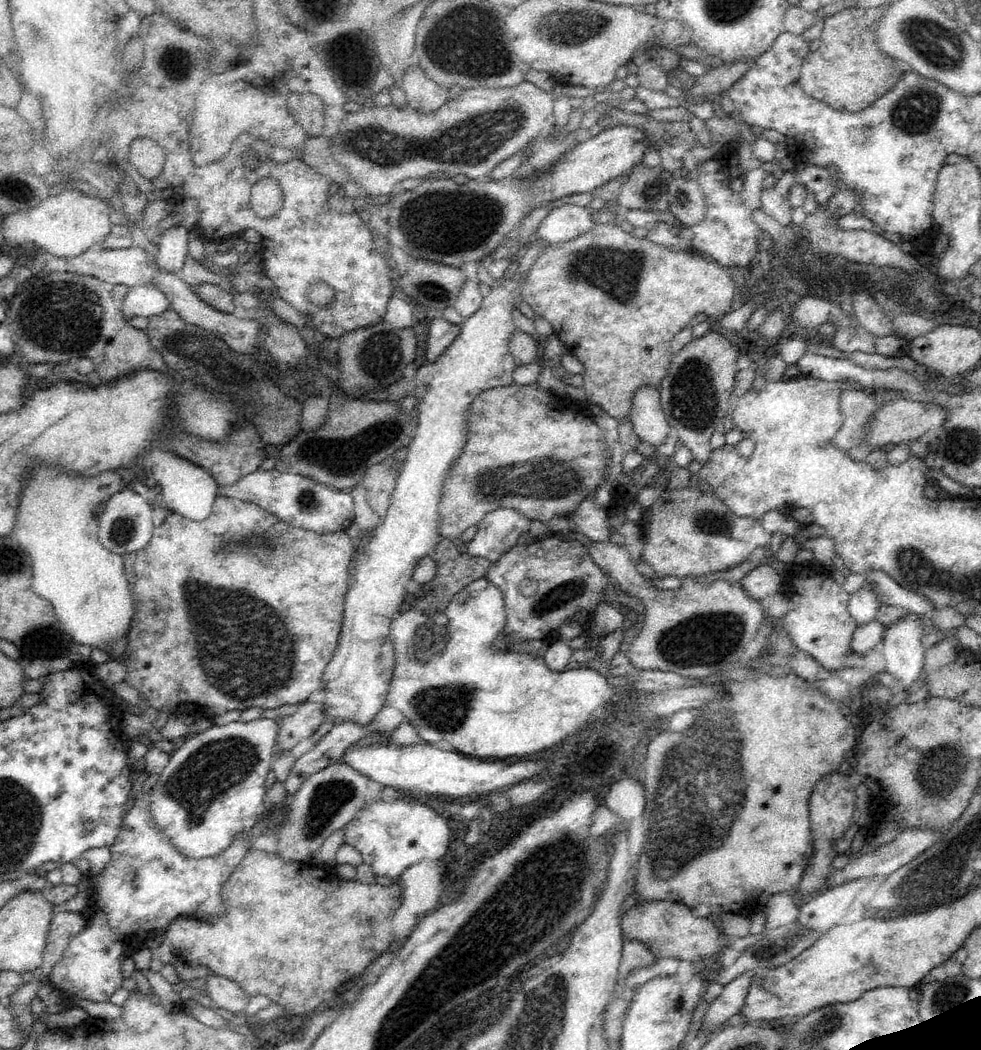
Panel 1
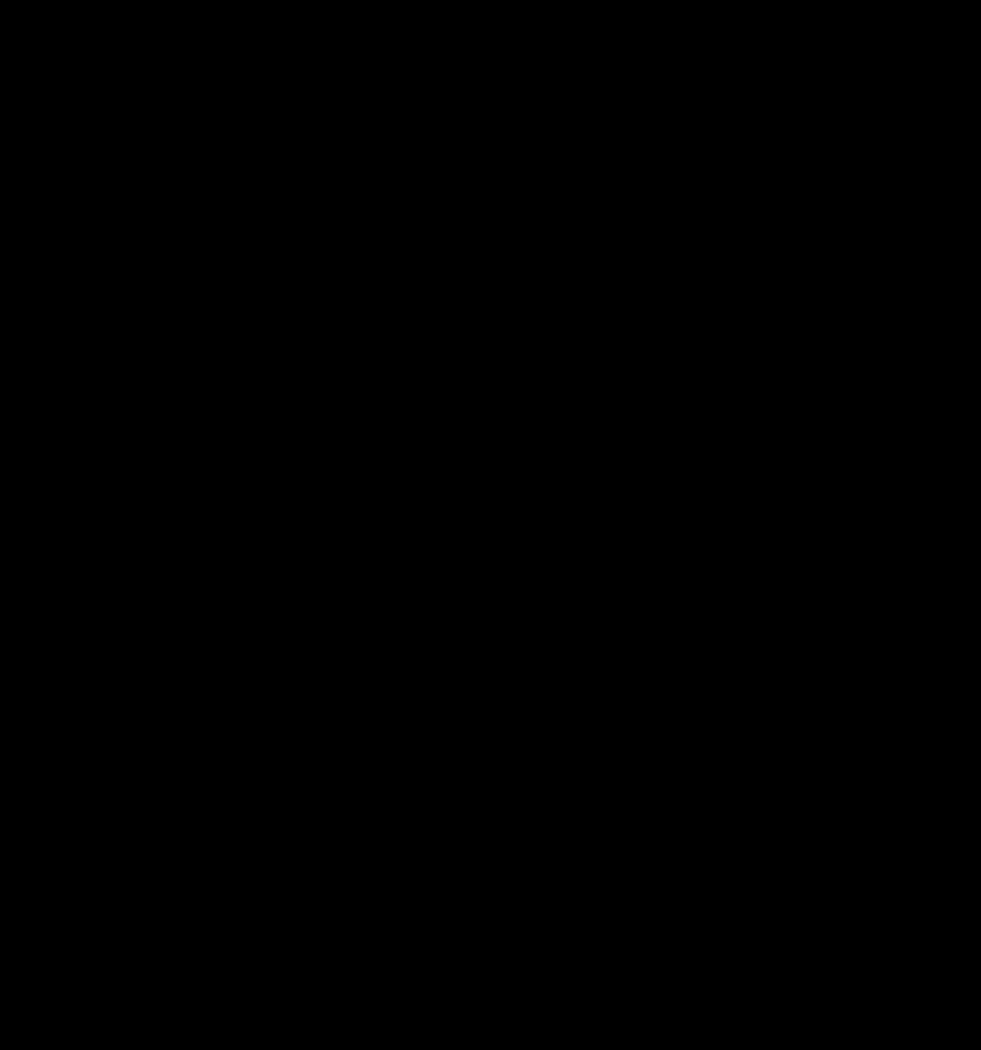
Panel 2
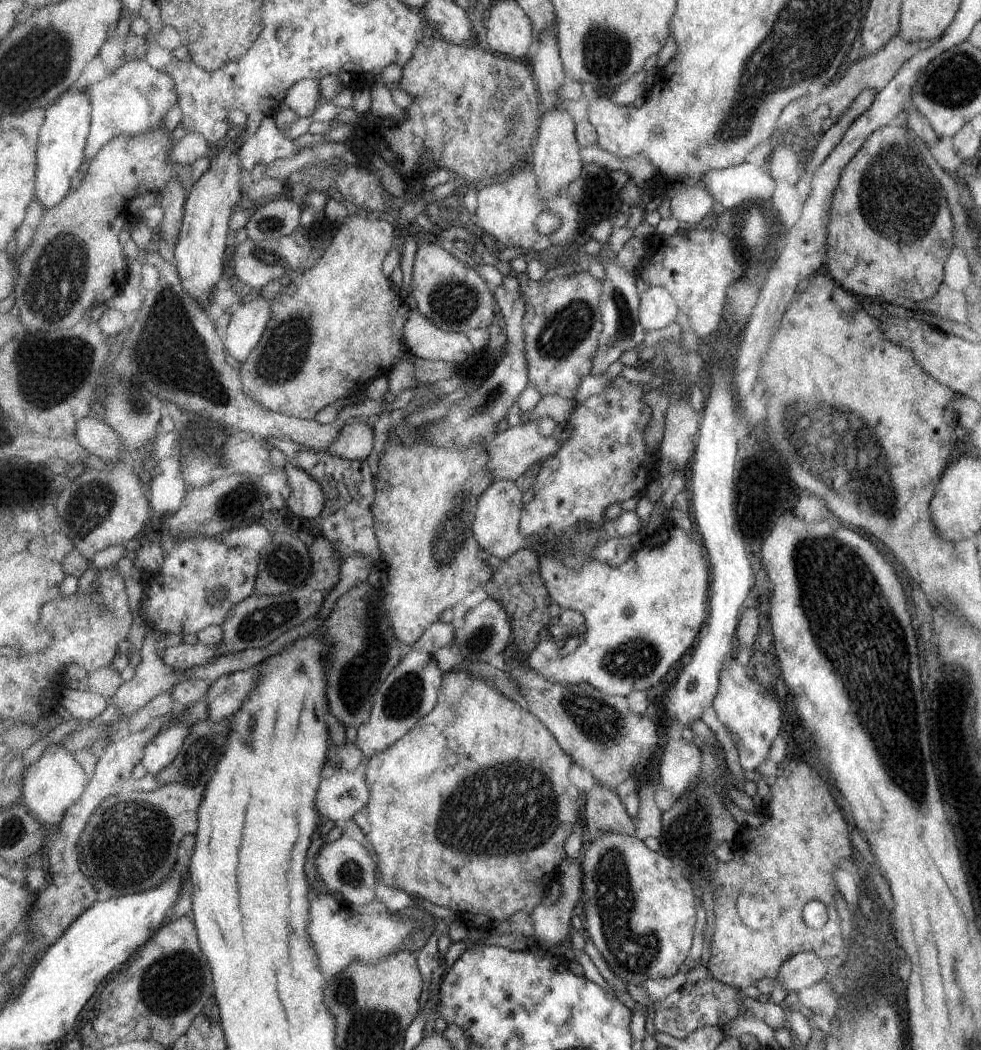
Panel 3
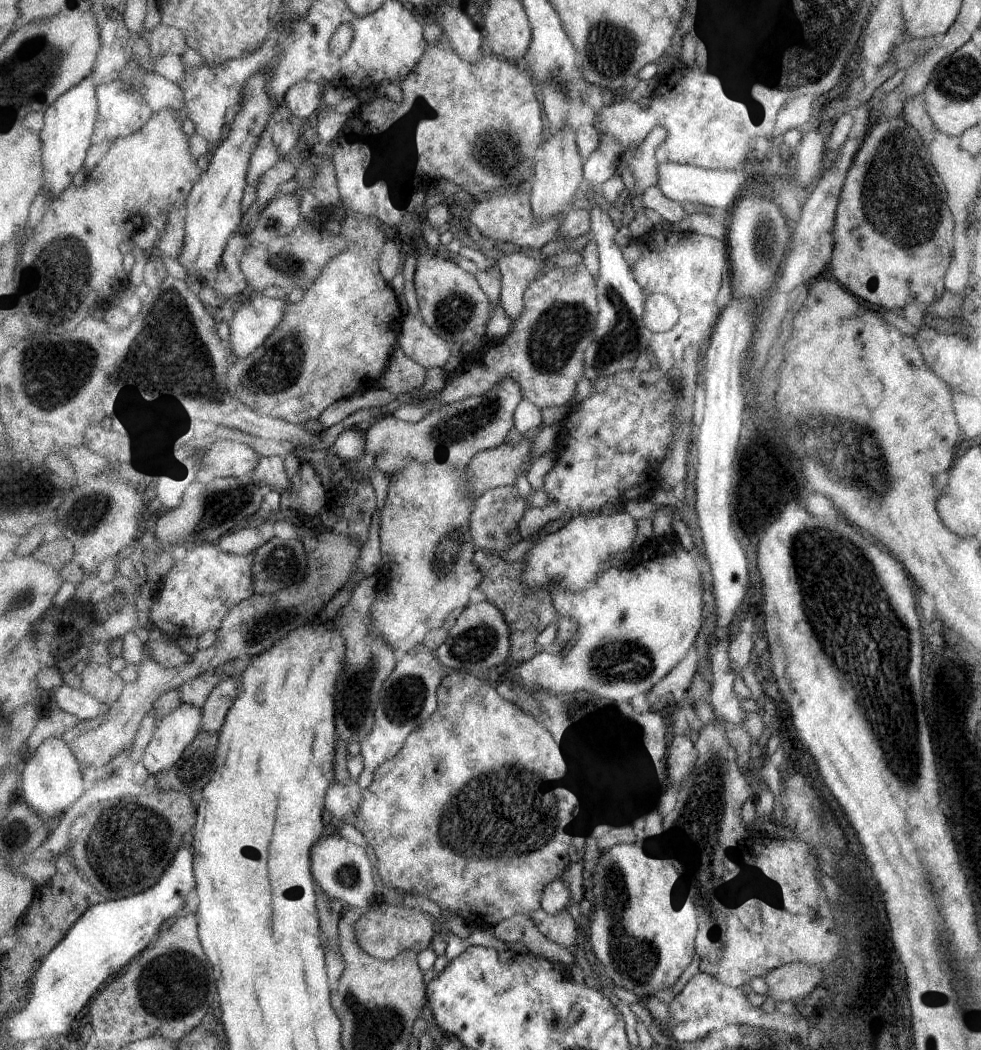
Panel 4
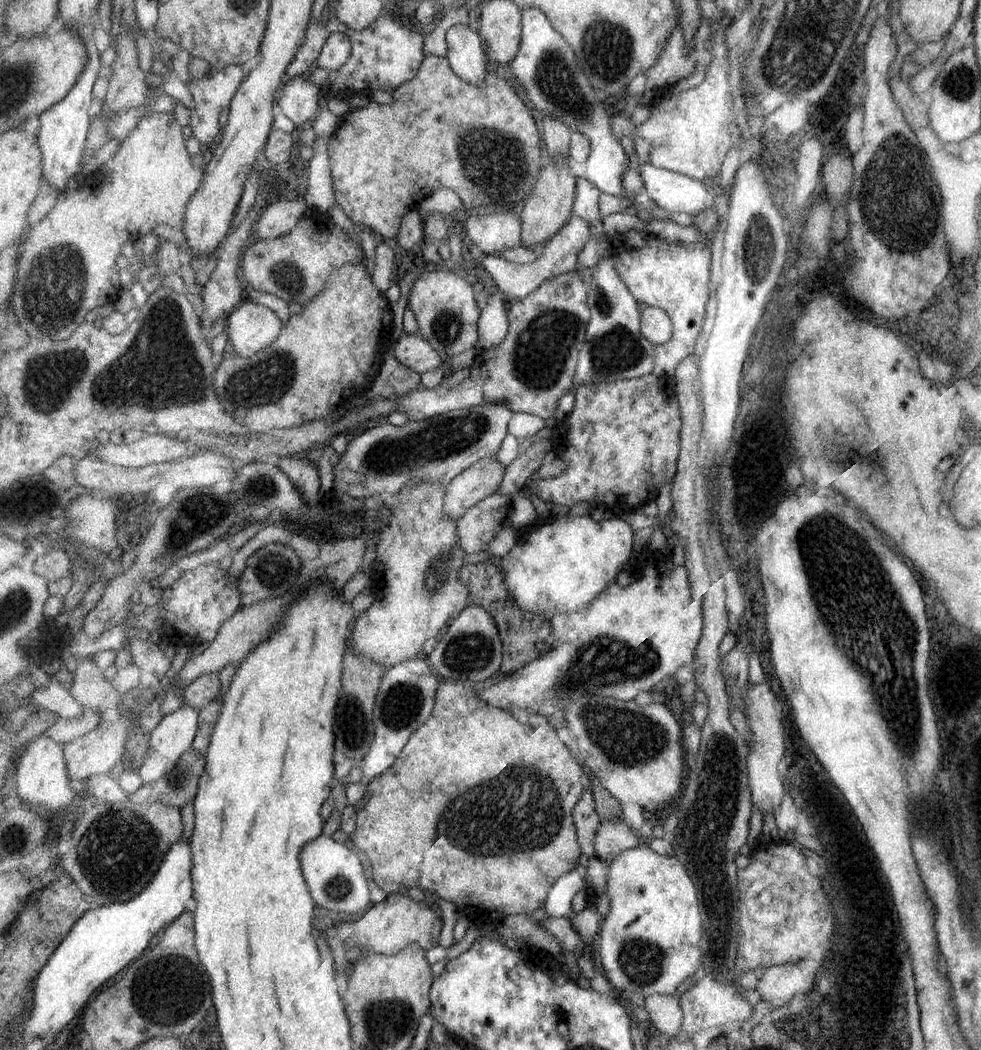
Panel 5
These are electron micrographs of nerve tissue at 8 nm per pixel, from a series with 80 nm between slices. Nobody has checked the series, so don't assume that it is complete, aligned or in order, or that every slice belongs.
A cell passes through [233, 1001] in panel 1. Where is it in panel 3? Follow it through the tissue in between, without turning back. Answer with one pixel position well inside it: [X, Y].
[804, 969]

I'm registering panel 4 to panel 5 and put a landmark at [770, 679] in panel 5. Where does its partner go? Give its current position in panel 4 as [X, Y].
[764, 685]

